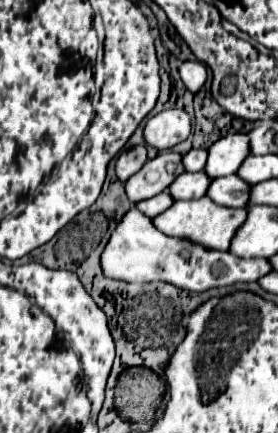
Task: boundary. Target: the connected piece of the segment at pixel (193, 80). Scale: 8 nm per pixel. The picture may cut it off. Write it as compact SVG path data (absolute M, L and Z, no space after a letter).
M184 62L180 66L180 76L186 84L186 88L192 92L192 94L198 94L202 90L202 86L206 84L206 78L208 78L208 72L206 72L206 66L202 62Z

